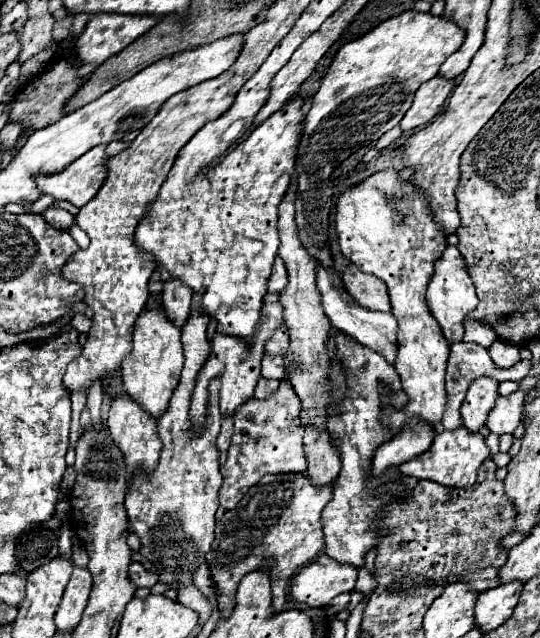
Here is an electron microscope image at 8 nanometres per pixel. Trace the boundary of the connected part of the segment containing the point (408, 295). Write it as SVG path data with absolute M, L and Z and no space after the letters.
M385 169L381 173L375 173L367 177L361 185L351 187L339 197L337 203L337 233L339 233L339 245L343 255L353 261L363 273L371 273L375 277L381 277L389 289L391 297L391 307L393 315L399 323L399 351L397 351L397 361L395 369L399 373L403 391L409 397L409 403L405 409L391 409L385 405L383 409L383 425L387 425L393 433L397 433L411 417L421 417L429 421L431 425L441 423L441 415L445 409L445 365L449 357L449 343L445 341L435 317L431 315L427 303L425 303L425 293L427 285L433 277L433 267L435 261L443 255L447 247L447 233L441 225L433 221L433 213L429 209L429 201L421 193L419 187L415 187L411 181L399 179L397 169Z

